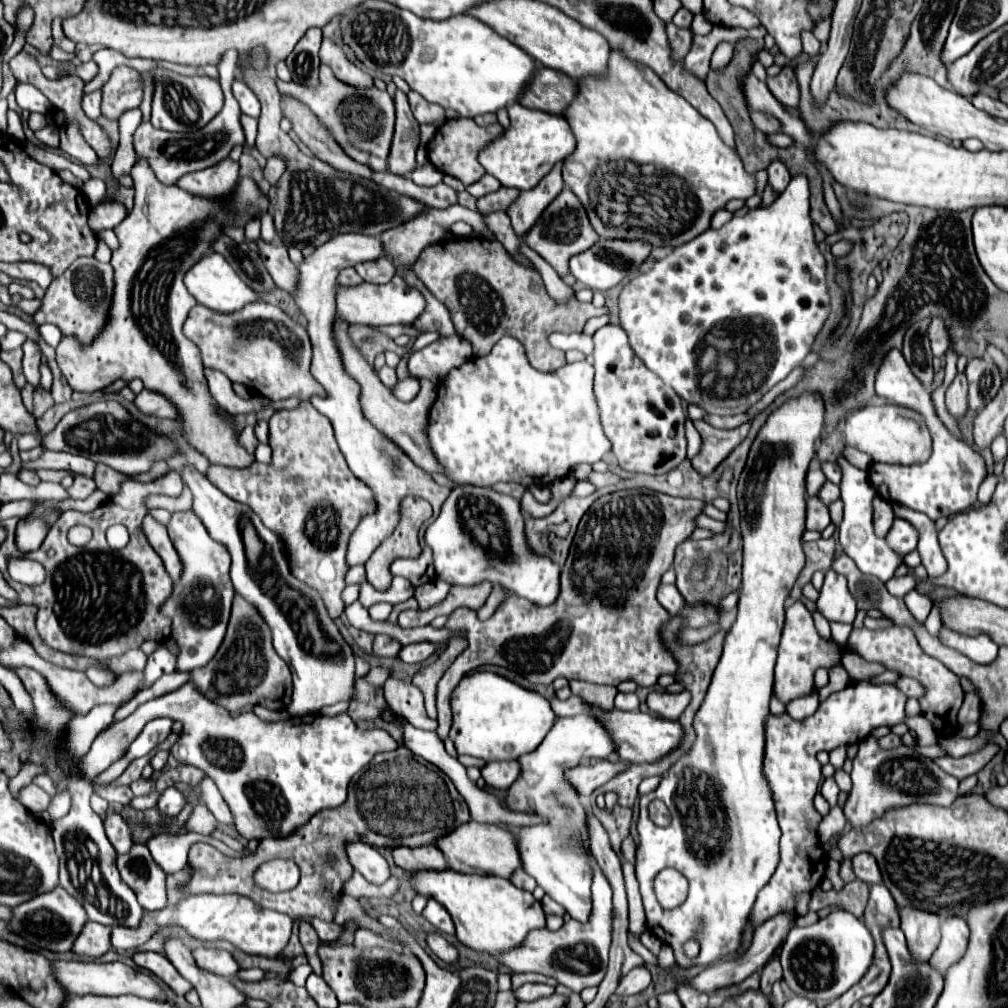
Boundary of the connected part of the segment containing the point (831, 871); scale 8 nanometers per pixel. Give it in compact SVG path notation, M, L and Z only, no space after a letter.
M828 860L828 868L826 868L825 876L828 876L830 880L832 880L832 884L834 884L834 890L840 890L842 886L844 886L844 882L840 880L839 876L839 868L840 864L836 862L836 860Z

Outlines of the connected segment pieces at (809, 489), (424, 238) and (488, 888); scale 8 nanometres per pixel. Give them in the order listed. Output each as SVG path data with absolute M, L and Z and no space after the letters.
M812 464L812 466L808 468L808 474L806 474L806 494L808 494L808 496L814 496L824 482L826 482L824 472L820 470L818 464Z
M457 203L443 210L424 208L424 210L422 210L418 216L414 216L412 220L404 222L404 224L400 224L400 226L396 226L396 228L390 228L390 230L382 232L380 238L382 238L382 244L384 244L386 252L388 252L388 256L392 256L394 264L396 264L396 266L398 266L398 264L400 264L400 266L402 266L402 264L408 266L408 264L412 264L412 262L418 258L418 254L420 254L426 246L444 240L446 234L448 234L448 230L450 230L450 226L459 220L470 224L470 226L474 228L474 234L476 234L476 236L482 236L482 238L492 238L492 236L494 236L494 234L490 232L490 228L486 226L486 220L484 220L484 216L482 216L480 212L468 210L468 208Z
M424 870L414 874L412 884L418 894L426 898L432 896L450 912L456 926L456 938L476 952L498 956L510 948L518 948L518 944L522 944L522 940L526 940L532 930L546 928L542 904L530 892L522 892L510 880L498 876L460 874L454 870Z

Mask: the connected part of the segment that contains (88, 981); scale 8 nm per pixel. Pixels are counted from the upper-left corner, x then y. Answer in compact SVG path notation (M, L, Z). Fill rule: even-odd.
M52 962L54 974L58 976L60 984L70 992L70 994L94 994L94 996L124 996L124 994L134 994L140 998L148 1000L162 1000L168 1002L162 986L148 974L134 970L122 962L110 962L110 964L98 964L98 962Z

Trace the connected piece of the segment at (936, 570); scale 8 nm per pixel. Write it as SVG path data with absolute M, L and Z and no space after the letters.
M892 504L894 514L898 518L908 520L916 530L918 530L918 552L922 558L924 568L928 570L928 576L940 576L946 570L946 560L942 556L942 550L938 546L938 530L936 530L936 522L930 520L926 514L922 512L914 512L902 504Z

